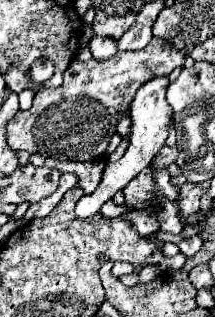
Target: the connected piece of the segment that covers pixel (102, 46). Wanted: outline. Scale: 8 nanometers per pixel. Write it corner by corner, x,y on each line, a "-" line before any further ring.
93,37
89,41
89,49
91,49
91,55
93,59
109,59
117,53
117,45
111,37

